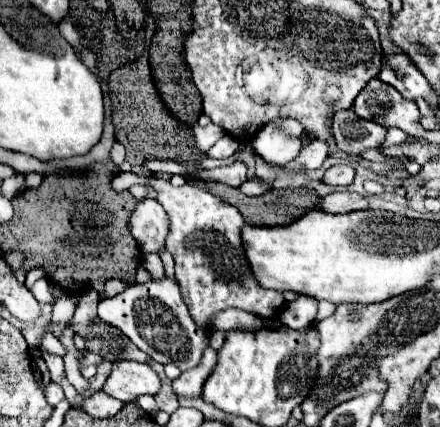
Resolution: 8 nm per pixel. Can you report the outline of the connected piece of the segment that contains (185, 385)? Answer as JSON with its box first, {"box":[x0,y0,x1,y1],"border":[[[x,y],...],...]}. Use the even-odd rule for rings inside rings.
{"box":[172,347,216,397],"border":[[[208,347],[208,349],[204,351],[204,357],[202,357],[202,361],[200,361],[200,365],[198,365],[196,369],[186,371],[186,373],[182,373],[178,379],[172,381],[174,391],[176,391],[178,395],[186,395],[186,397],[188,397],[188,395],[192,395],[192,397],[200,395],[200,393],[202,393],[202,387],[204,387],[204,381],[206,381],[208,375],[212,373],[214,365],[216,365],[216,351],[210,351],[210,347]]]}

